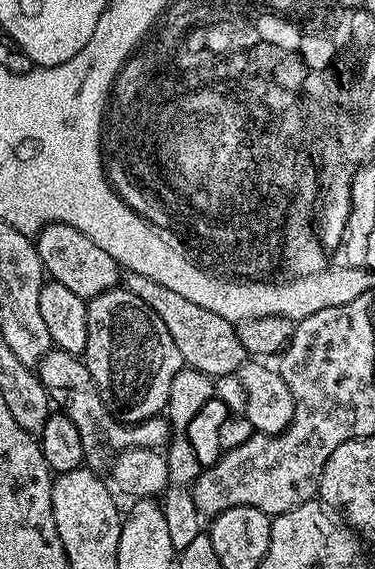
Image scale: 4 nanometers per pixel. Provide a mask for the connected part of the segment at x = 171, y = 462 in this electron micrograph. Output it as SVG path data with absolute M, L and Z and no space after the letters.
M184 367L177 373L176 379L172 379L172 387L168 390L168 403L164 410L164 416L170 422L173 432L170 434L170 444L164 450L164 456L168 463L169 485L166 486L166 492L162 495L161 506L167 520L172 545L175 552L178 553L188 547L188 544L192 543L192 540L196 539L196 535L202 531L202 525L200 525L202 519L190 488L197 481L202 466L185 431L206 401L214 397L215 391L212 385L214 385L213 380L206 374Z

